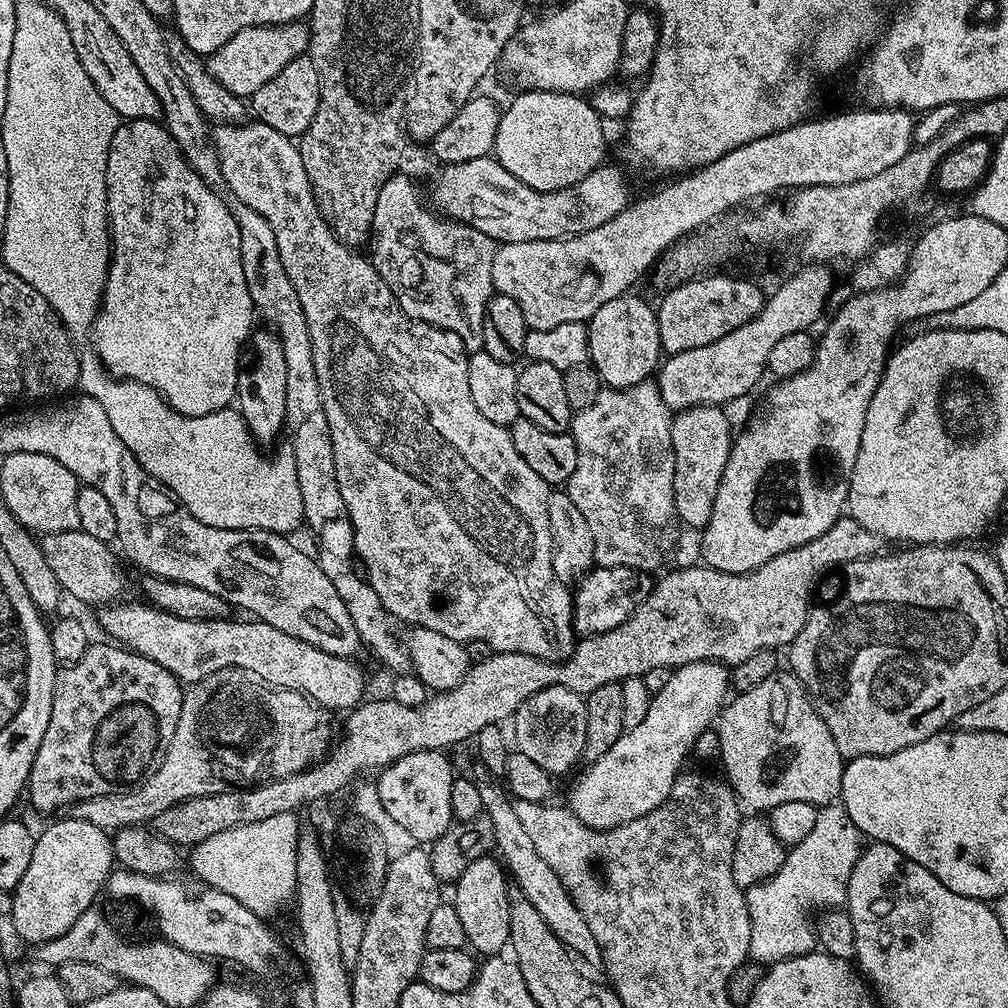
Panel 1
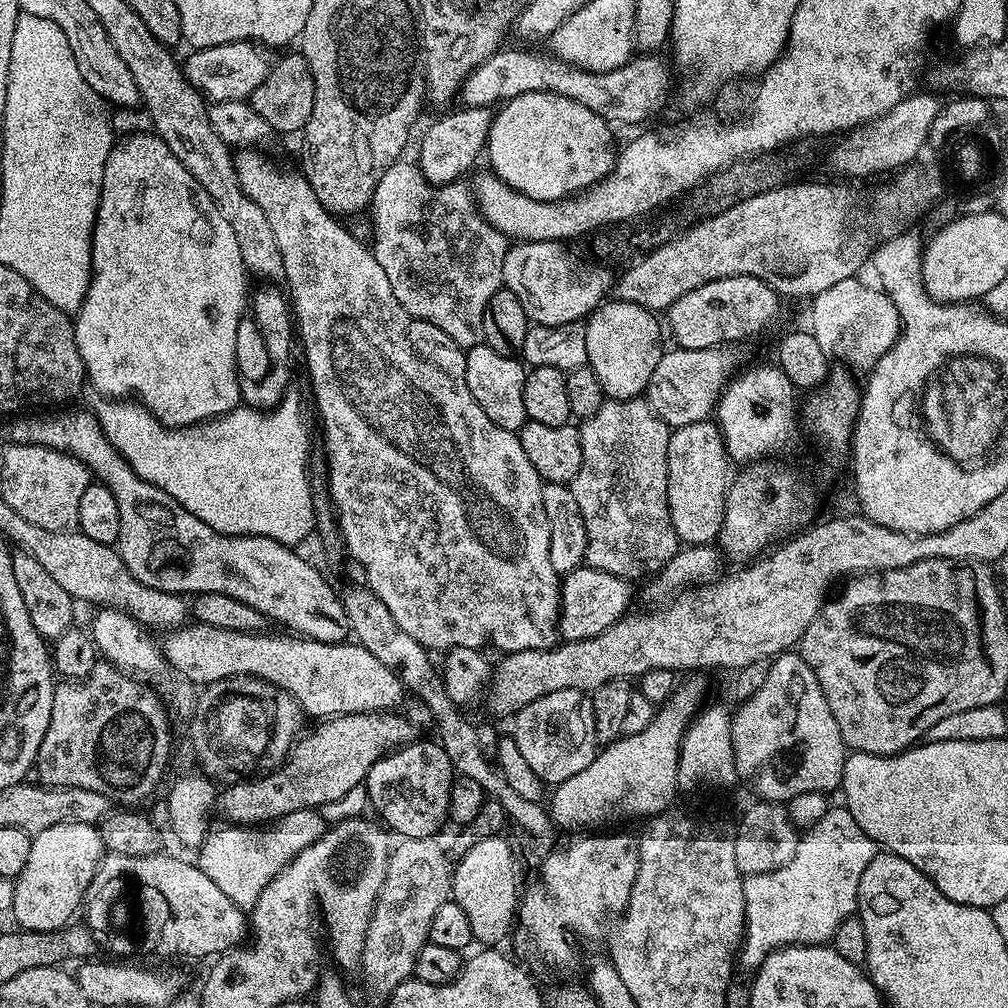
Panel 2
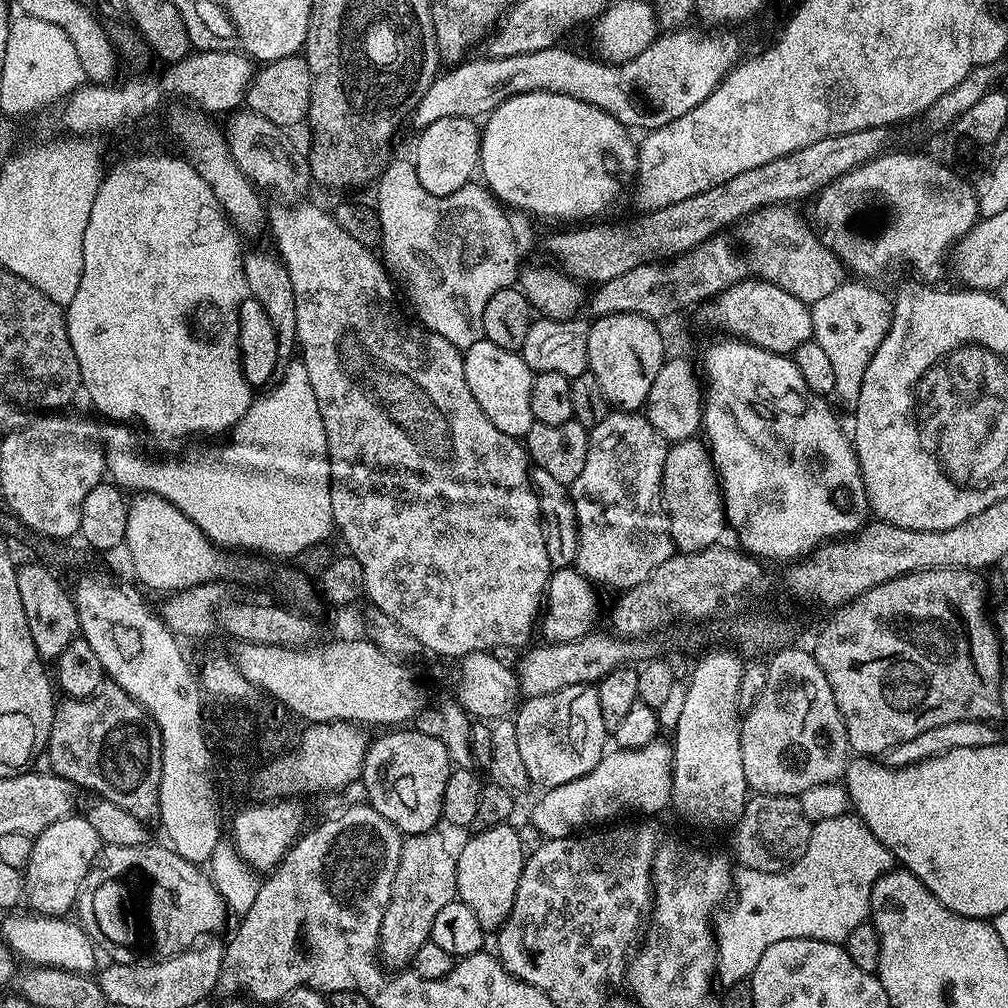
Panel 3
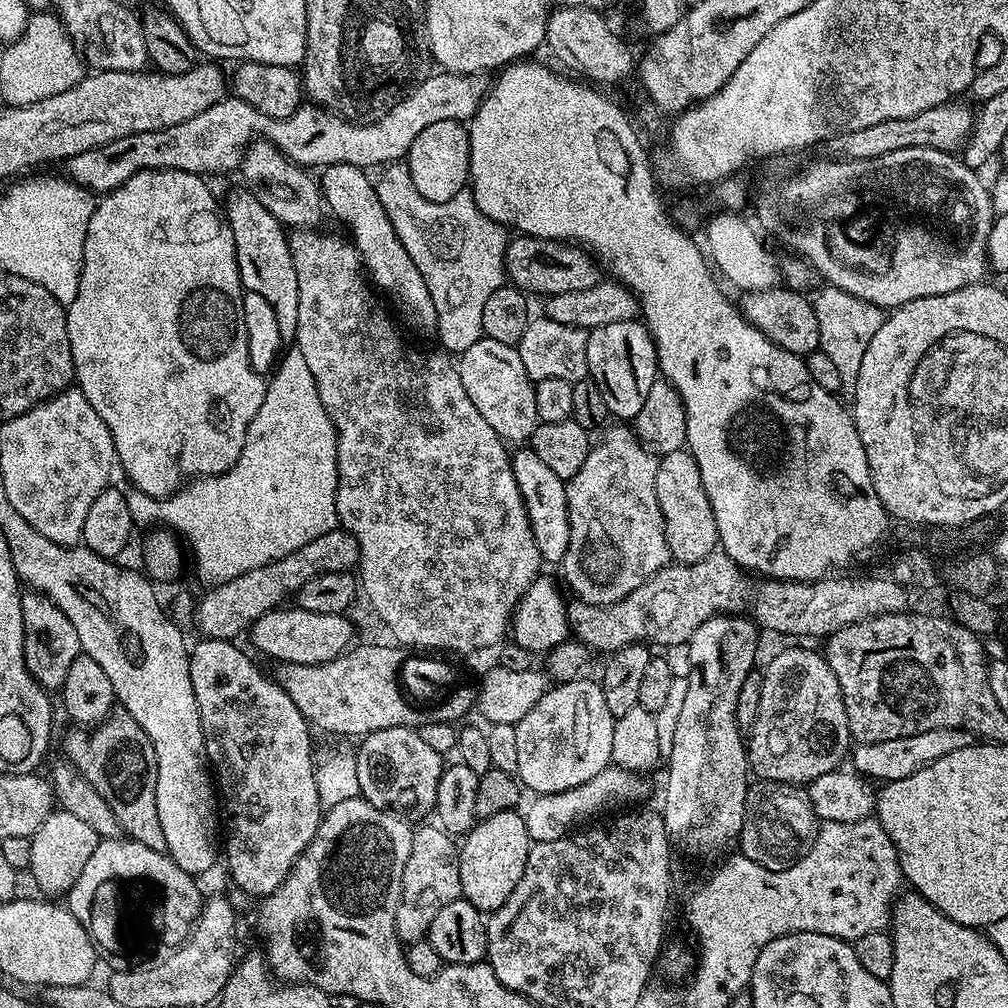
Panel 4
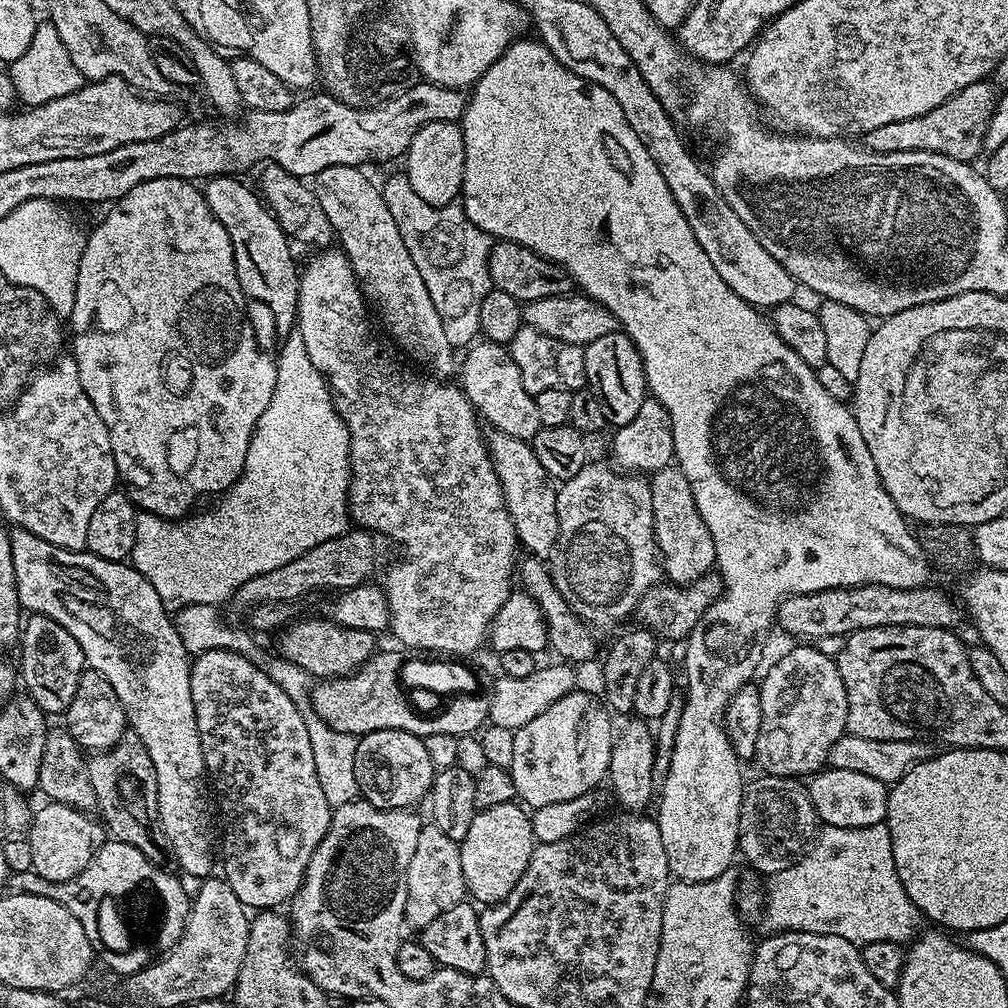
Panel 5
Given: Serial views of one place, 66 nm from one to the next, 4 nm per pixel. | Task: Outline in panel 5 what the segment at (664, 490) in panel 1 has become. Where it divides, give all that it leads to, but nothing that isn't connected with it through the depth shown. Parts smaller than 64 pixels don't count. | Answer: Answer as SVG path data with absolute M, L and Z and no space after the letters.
M589 462L582 470L578 470L578 474L574 474L574 478L563 481L556 489L558 538L556 549L550 557L552 581L573 612L596 630L618 624L626 616L631 617L641 598L662 580L662 561L656 547L650 483L643 475L612 468Z

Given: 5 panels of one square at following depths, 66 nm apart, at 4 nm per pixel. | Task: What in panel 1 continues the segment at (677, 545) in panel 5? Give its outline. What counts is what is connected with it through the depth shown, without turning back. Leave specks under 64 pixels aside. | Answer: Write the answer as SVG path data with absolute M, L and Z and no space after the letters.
M699 404L697 408L686 408L677 412L672 418L670 438L674 442L674 506L676 518L681 525L688 524L696 530L702 530L710 522L710 512L714 510L714 498L718 498L718 482L722 482L722 470L730 458L734 439L732 424L723 407L710 404Z

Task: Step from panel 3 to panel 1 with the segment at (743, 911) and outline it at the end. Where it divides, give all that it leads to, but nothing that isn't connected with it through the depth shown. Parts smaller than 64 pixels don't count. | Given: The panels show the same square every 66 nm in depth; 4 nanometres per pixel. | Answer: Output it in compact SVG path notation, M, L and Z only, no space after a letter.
M833 802L823 805L816 813L810 834L787 849L782 870L778 870L778 874L765 883L747 889L749 957L755 963L771 966L779 960L798 958L802 954L817 951L814 917L821 910L839 909L847 901L850 874L861 851L860 831L858 826L854 826L850 814L846 814L843 804Z

